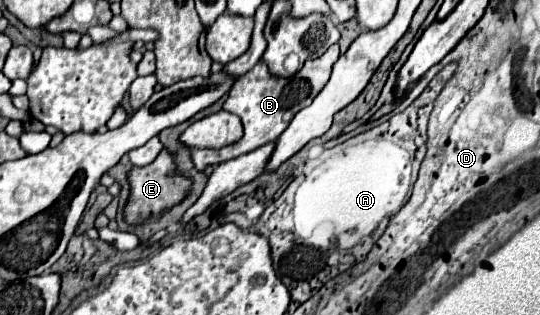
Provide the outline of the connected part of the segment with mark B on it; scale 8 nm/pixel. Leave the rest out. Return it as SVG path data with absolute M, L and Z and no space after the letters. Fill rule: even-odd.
M335 43L319 59L305 61L303 69L299 73L295 73L293 77L287 77L287 79L271 77L267 73L267 65L263 65L263 61L259 61L255 65L255 69L251 69L251 73L247 73L247 77L241 77L233 83L229 97L223 103L223 109L229 109L233 115L237 115L241 119L243 129L245 129L243 139L237 141L235 145L229 145L227 149L221 149L221 151L193 151L195 167L199 171L203 171L205 165L217 165L217 163L235 159L243 153L249 153L261 145L277 141L279 135L289 127L295 113L301 111L303 107L311 105L315 95L325 87L337 59L339 59L339 45Z

